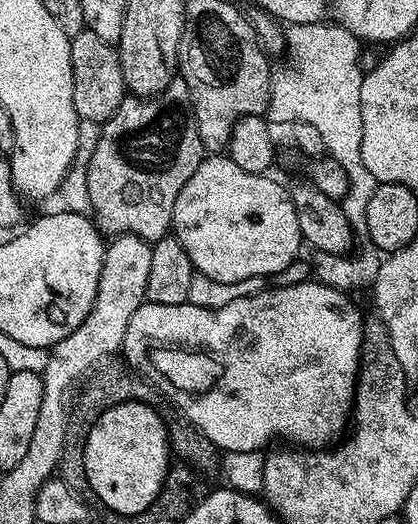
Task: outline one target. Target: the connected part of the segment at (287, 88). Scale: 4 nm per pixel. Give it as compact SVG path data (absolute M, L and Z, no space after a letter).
M339 23L287 24L284 32L290 62L283 69L273 70L268 117L282 117L278 123L282 127L299 121L312 123L316 131L320 131L326 153L334 157L336 163L344 167L344 175L348 175L348 191L340 202L344 215L348 215L348 223L355 234L365 234L368 203L372 199L372 191L376 191L380 183L372 171L364 167L360 119L360 87L364 69L360 64L360 40Z

